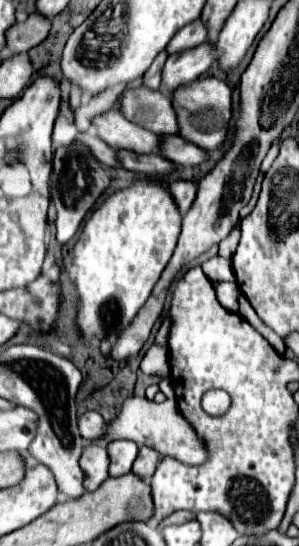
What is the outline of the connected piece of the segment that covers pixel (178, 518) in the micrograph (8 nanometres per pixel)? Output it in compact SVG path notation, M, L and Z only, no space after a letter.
M175 512L175 514L171 514L169 518L165 518L159 526L163 528L163 526L169 526L169 524L183 524L183 522L189 522L189 520L193 520L193 518L195 518L193 512Z

